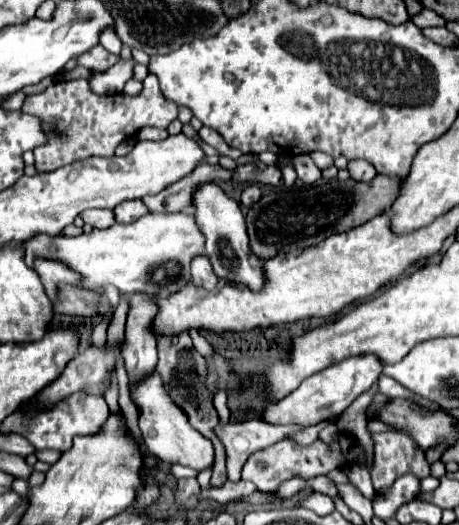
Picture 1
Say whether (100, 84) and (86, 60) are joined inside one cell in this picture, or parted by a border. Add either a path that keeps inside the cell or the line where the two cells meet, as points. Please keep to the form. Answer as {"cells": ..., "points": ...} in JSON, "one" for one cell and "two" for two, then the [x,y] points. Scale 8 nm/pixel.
{"cells":"two","points":[[93,71],[96,70],[97,72],[104,72],[105,70],[112,68],[115,64],[117,64],[117,62],[120,62],[120,59]]}

